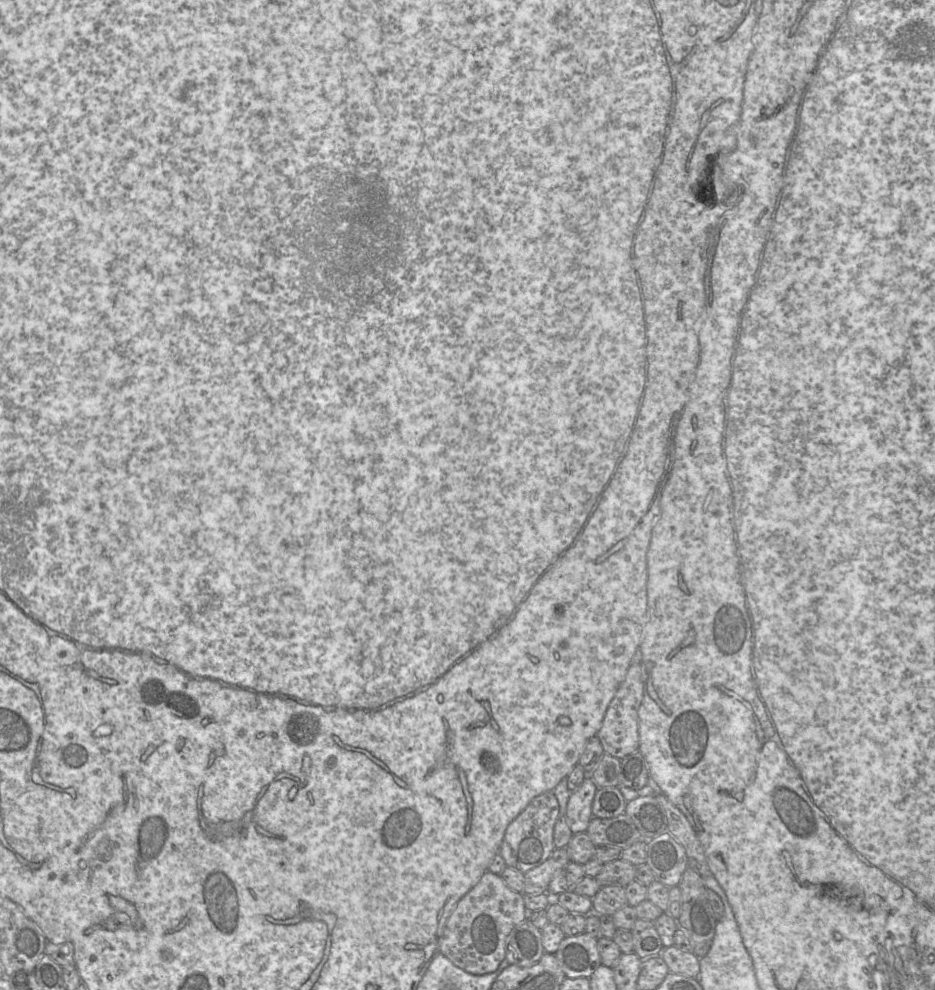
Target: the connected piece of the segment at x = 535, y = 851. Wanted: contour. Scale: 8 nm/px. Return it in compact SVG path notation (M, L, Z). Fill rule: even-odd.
M553 791L545 792L531 800L504 832L499 854L503 857L506 866L526 873L546 861L556 849L553 833L558 817L559 803Z

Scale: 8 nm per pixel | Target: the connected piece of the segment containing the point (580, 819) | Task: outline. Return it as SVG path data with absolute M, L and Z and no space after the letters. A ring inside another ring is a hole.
M586 776L580 787L571 792L564 816L573 834L587 830L593 817L592 803L596 791L594 781L590 776Z

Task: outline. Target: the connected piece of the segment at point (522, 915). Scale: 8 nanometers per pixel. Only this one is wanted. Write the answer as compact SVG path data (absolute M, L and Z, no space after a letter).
M487 870L457 903L446 921L438 951L454 965L473 974L494 972L506 956L512 930L528 919L524 894L511 890L500 875Z

